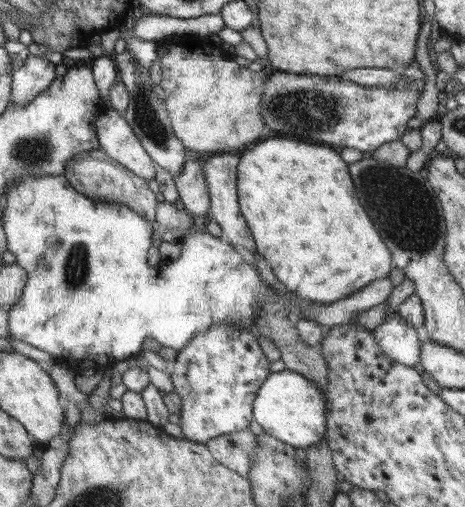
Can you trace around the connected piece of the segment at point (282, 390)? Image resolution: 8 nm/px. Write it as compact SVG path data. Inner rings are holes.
M285 369L268 374L257 391L252 407L254 421L268 435L295 448L306 449L326 438L325 405L325 393L313 381L300 373Z

